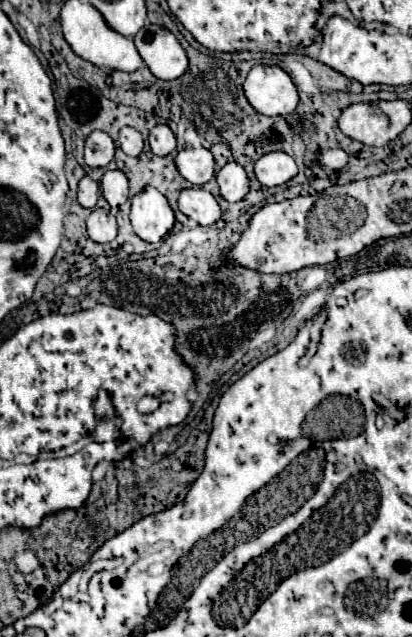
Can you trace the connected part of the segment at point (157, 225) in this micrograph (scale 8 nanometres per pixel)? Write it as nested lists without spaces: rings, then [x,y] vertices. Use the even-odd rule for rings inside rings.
[[[145,187],[131,201],[133,231],[147,243],[159,243],[173,227],[175,217],[169,201],[155,187]]]

